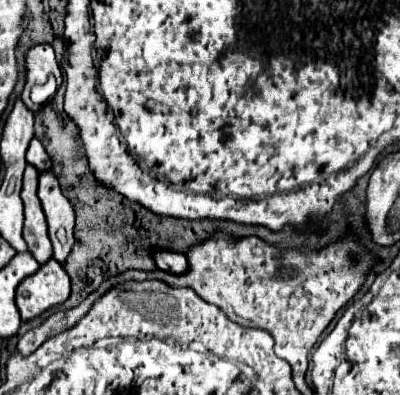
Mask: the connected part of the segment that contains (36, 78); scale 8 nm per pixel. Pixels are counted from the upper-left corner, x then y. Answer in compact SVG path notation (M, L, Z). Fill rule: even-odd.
M51 47L49 49L27 49L27 53L25 53L25 87L23 87L21 99L31 111L39 109L39 105L35 105L29 97L31 87L35 83L45 83L49 75L55 75L57 83L61 83L61 71L55 61L53 49Z

